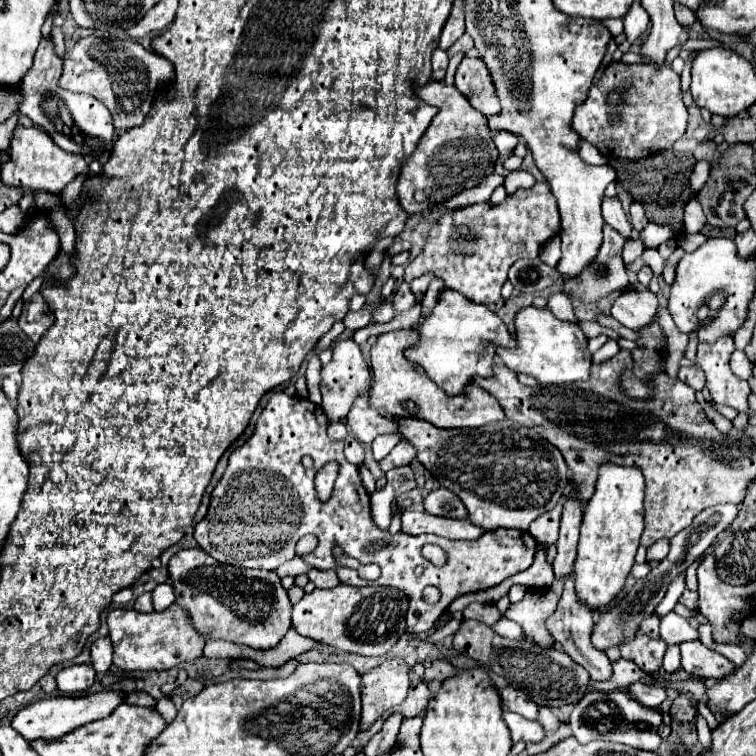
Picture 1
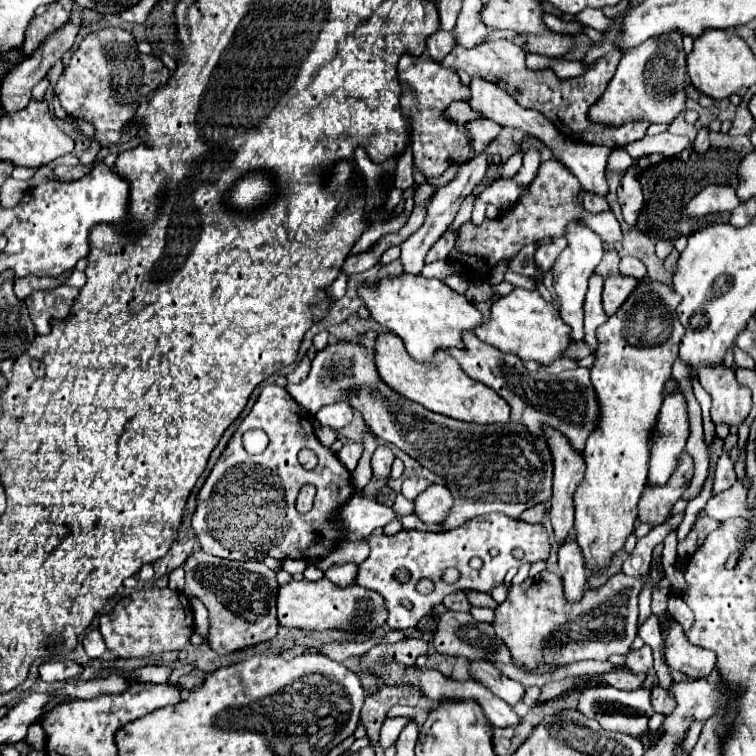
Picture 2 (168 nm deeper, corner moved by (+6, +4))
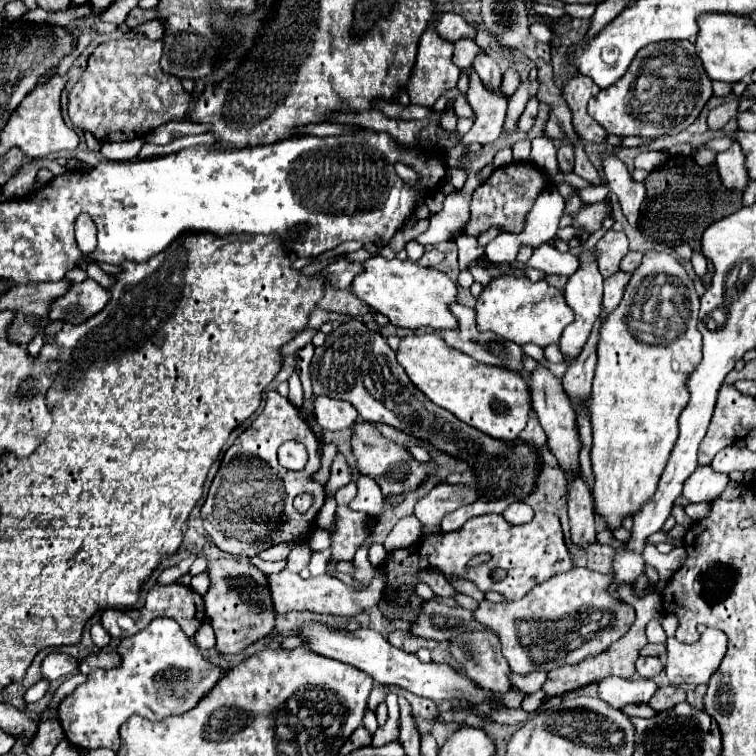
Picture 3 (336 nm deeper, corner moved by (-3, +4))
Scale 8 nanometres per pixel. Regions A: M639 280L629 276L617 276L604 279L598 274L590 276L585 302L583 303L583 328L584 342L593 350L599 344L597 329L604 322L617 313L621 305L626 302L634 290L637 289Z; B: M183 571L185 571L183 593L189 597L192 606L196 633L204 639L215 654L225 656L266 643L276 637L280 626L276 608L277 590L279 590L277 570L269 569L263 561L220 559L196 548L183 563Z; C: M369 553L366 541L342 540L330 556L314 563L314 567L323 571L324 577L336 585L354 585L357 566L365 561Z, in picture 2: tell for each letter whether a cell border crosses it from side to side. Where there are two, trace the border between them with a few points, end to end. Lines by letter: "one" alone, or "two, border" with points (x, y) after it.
A: two, border (604, 279), (601, 291), (601, 307), (607, 317)
B: two, border (189, 598), (195, 597), (198, 599), (205, 606), (208, 613), (207, 642)
C: two, border (357, 565), (350, 561), (333, 563), (324, 572)

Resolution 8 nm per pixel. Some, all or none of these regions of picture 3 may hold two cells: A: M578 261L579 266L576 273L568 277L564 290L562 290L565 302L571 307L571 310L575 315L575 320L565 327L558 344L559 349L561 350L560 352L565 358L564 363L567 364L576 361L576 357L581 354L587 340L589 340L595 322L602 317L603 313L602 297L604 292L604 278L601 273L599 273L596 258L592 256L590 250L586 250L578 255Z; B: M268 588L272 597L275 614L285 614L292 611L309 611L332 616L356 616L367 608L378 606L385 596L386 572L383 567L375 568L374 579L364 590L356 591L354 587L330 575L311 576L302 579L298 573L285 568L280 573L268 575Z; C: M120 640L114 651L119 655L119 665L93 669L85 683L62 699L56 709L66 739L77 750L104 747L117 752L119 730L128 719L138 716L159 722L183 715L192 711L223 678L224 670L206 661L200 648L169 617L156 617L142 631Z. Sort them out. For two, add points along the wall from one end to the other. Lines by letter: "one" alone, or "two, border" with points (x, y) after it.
A: one
B: one
C: one

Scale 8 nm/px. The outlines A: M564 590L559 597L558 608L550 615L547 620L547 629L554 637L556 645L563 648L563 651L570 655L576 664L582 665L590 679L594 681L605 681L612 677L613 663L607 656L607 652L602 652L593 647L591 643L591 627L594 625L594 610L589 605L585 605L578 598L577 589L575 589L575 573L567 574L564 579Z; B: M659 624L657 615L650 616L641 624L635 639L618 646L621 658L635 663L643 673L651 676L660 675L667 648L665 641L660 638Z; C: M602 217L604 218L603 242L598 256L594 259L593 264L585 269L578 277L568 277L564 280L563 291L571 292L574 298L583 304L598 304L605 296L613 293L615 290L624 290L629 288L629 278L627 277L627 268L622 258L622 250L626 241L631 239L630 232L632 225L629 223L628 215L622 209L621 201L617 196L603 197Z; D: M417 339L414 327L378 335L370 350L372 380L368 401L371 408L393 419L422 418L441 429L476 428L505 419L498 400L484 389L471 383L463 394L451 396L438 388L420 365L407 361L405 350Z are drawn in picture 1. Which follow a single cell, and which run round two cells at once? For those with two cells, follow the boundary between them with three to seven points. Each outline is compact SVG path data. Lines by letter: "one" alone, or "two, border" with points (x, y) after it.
A: one
B: one
C: two, border (605, 224), (610, 224), (626, 240)
D: one

